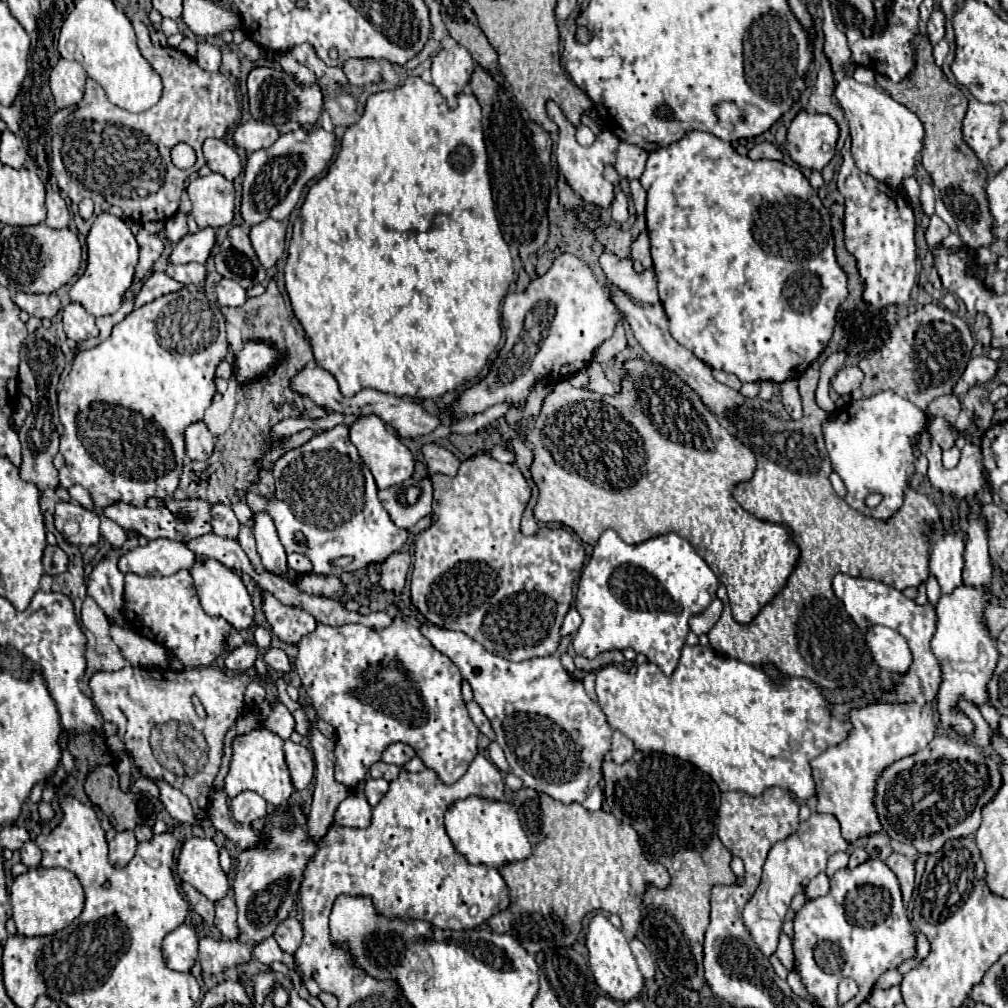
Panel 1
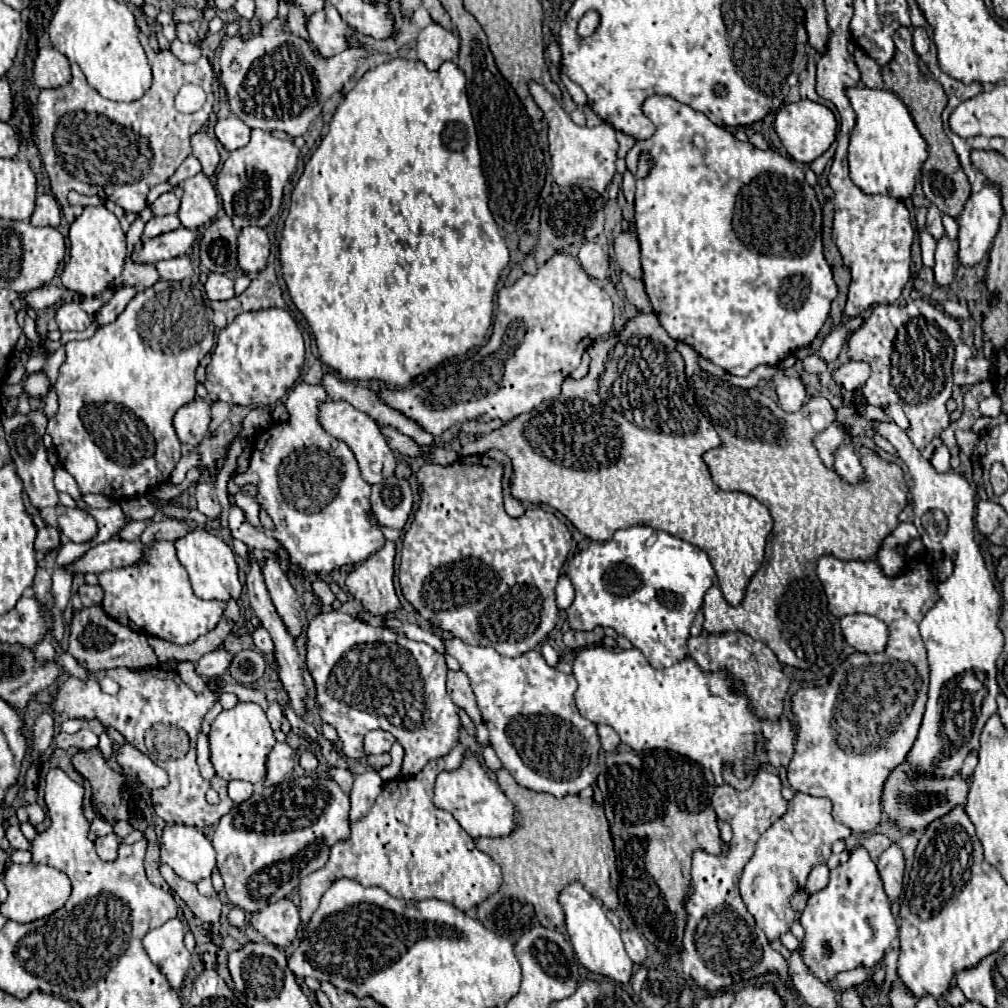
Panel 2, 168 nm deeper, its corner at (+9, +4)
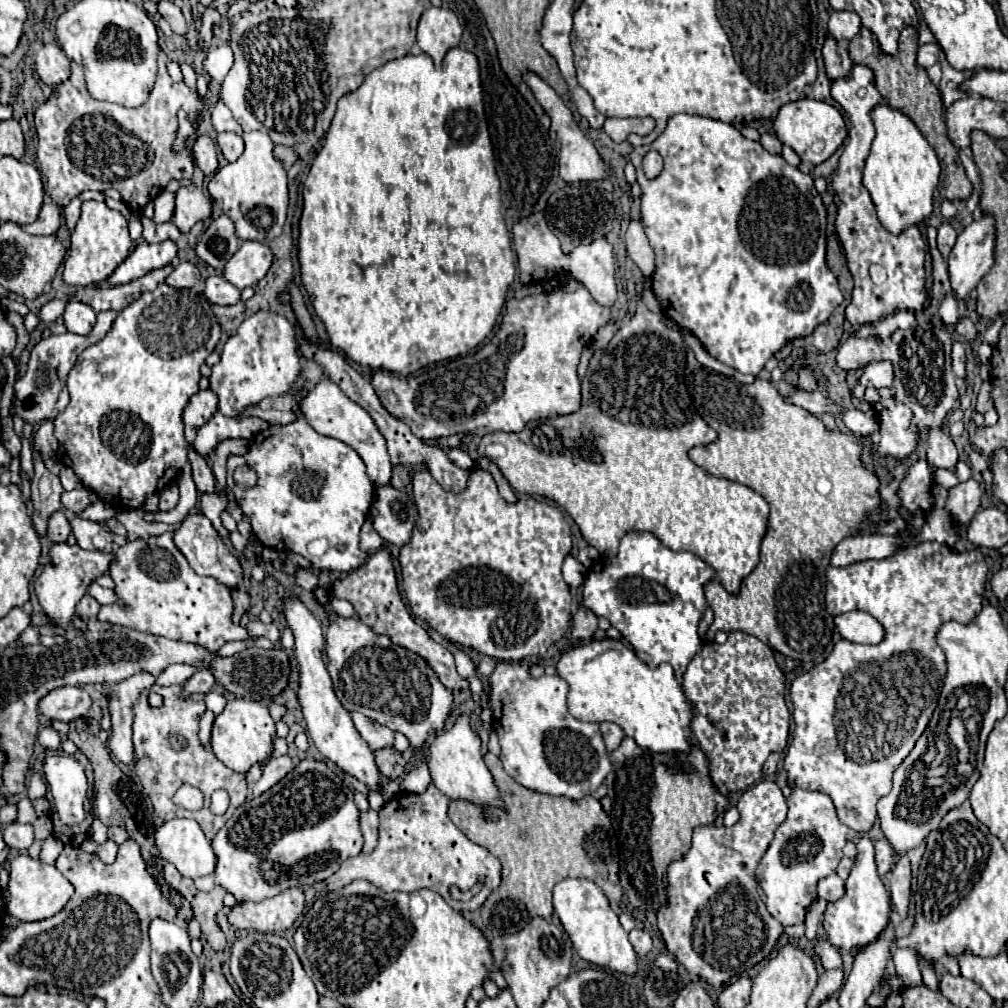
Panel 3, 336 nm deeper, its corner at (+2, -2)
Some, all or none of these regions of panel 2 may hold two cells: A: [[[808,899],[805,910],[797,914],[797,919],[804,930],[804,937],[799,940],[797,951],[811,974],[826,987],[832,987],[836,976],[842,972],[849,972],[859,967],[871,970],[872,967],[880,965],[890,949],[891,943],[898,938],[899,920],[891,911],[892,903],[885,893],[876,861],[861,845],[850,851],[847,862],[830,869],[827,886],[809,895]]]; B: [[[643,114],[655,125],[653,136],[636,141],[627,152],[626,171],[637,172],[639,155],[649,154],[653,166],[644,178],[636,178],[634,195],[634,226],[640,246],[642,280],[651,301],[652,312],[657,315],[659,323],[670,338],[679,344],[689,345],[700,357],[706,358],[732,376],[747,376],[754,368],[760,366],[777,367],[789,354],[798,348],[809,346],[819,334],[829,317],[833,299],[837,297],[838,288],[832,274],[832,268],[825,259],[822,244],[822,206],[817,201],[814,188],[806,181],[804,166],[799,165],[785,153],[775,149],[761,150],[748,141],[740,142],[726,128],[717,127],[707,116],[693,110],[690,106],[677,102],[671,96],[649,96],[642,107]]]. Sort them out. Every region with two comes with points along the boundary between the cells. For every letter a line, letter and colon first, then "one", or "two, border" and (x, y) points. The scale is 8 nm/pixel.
A: one
B: one

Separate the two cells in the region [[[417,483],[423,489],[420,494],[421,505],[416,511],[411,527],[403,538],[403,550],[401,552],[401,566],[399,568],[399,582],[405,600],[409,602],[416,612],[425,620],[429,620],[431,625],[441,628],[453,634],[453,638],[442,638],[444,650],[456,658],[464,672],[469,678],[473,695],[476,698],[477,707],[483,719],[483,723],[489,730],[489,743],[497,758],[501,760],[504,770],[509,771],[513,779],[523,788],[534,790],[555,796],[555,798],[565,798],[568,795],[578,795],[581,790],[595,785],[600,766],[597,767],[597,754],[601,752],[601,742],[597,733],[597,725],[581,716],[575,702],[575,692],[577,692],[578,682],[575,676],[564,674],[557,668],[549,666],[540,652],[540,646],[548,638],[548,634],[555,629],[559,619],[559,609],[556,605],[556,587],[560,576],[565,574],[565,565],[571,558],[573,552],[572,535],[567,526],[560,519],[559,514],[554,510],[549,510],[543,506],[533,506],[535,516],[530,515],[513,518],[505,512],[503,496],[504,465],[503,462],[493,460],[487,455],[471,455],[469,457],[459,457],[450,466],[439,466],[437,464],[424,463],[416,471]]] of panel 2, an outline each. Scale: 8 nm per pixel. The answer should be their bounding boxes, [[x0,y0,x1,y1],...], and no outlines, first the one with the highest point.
[[399,455,573,658],[442,637,602,799]]

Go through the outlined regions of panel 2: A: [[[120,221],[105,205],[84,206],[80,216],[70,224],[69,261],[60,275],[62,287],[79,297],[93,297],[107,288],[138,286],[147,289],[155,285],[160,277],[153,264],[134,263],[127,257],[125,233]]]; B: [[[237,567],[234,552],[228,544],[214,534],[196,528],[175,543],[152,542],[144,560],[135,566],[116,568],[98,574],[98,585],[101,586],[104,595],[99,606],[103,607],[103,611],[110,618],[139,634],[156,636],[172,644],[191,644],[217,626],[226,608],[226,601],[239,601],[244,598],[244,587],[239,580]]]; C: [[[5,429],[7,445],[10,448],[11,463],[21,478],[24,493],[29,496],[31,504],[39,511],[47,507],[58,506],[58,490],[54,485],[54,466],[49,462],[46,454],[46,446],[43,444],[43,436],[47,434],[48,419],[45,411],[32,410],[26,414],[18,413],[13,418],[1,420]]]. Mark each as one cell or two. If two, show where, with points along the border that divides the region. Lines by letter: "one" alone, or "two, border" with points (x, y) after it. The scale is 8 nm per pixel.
A: two, border (126, 256), (121, 273), (112, 282), (112, 287)
B: two, border (174, 543), (178, 561), (187, 573), (192, 591), (203, 599), (225, 601)
C: one

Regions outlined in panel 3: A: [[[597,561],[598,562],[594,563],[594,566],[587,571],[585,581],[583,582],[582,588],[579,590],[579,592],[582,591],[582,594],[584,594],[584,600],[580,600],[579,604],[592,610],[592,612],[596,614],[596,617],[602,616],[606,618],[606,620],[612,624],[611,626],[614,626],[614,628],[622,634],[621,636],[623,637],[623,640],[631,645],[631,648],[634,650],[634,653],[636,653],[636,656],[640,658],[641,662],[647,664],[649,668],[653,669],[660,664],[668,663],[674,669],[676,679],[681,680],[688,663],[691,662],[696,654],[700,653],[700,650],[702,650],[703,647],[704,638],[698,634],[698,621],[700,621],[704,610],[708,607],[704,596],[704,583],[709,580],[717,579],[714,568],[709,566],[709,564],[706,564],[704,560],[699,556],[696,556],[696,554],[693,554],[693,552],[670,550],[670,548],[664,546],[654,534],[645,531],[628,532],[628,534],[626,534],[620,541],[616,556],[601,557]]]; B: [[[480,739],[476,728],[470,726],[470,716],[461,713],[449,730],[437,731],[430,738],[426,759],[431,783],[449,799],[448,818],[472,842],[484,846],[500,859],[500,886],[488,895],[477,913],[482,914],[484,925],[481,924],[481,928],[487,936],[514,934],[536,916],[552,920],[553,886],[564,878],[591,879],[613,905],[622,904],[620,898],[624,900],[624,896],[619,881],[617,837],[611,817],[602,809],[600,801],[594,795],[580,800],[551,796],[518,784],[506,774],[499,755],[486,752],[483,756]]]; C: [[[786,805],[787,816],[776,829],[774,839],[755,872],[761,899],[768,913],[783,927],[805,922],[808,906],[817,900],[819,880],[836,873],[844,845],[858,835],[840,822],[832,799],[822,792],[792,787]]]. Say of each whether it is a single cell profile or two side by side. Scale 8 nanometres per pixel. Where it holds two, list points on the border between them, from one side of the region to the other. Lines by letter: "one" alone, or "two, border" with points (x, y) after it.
A: one
B: two, border (483, 756), (483, 761), (499, 792), (502, 805), (482, 806), (462, 798), (449, 800)
C: one

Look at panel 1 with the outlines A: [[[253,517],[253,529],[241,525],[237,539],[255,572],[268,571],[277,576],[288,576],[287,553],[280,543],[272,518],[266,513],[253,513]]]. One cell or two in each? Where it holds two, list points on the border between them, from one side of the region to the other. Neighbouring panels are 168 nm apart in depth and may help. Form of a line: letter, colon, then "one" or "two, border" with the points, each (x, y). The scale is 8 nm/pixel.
A: two, border (253, 529), (256, 551), (265, 570)

